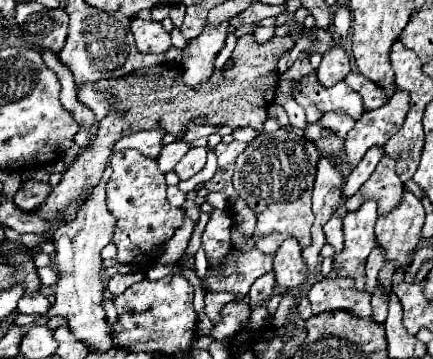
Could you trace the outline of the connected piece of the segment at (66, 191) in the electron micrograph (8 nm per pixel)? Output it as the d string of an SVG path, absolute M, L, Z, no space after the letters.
M244 34L238 38L238 44L230 56L232 66L214 68L208 82L200 84L198 88L190 88L188 84L184 84L182 66L172 62L164 62L152 68L140 68L116 80L98 80L94 88L102 94L112 96L112 112L98 124L92 144L80 152L74 164L62 174L60 184L50 192L46 202L36 212L44 220L50 220L52 228L56 230L60 226L58 212L70 202L76 202L86 190L96 186L96 180L102 178L102 172L108 164L112 146L118 142L118 138L124 138L132 132L164 130L180 138L184 130L194 122L194 118L204 118L210 126L250 126L260 134L268 118L266 110L276 98L278 60L294 44L296 40L290 34L282 38L274 36L264 44L258 44L254 40L254 34Z

